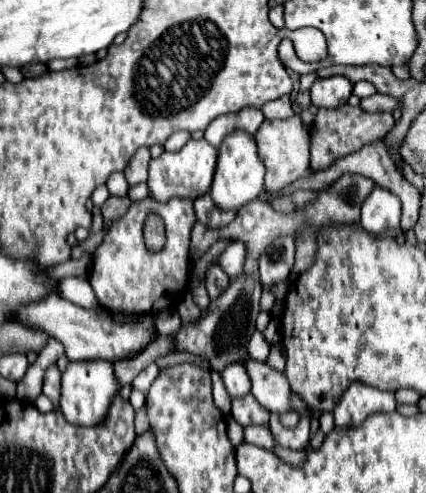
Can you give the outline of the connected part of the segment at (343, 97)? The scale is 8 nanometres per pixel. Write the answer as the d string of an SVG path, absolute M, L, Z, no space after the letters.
M347 77L317 79L311 87L311 101L317 107L341 107L351 97L353 83Z

